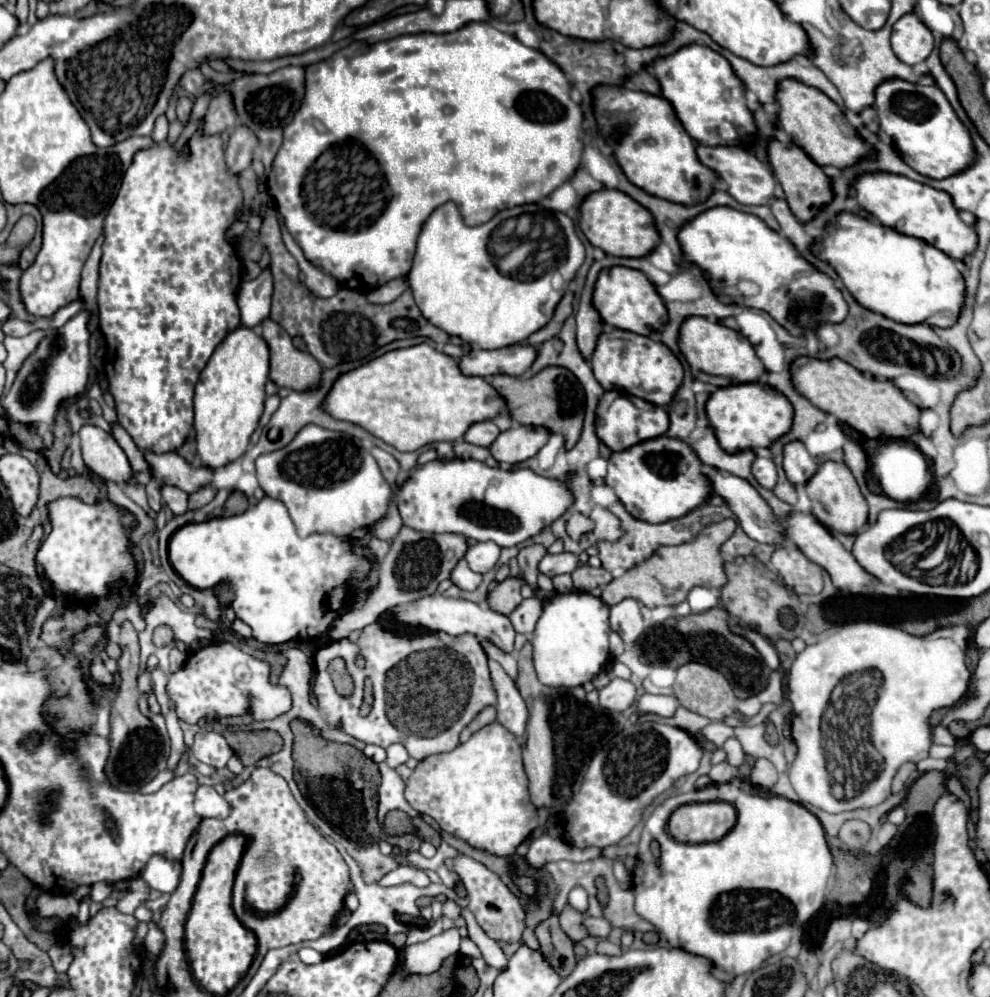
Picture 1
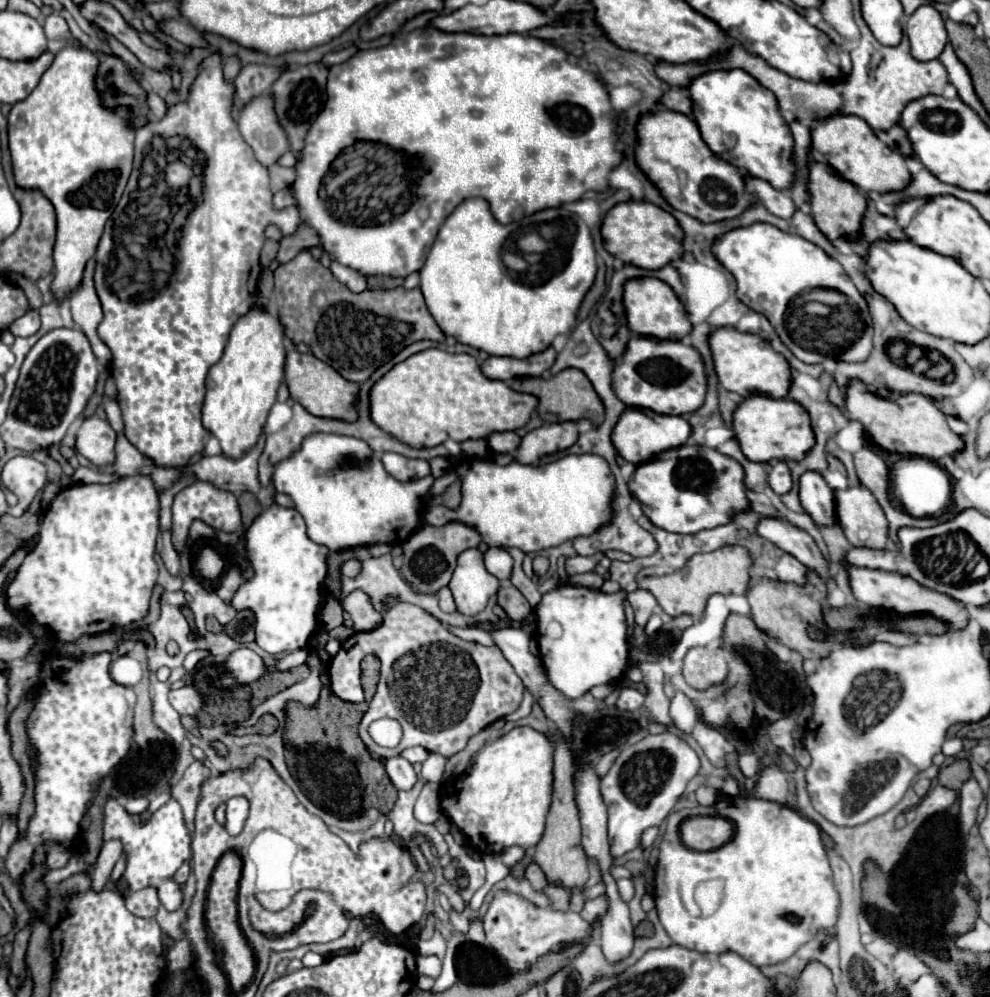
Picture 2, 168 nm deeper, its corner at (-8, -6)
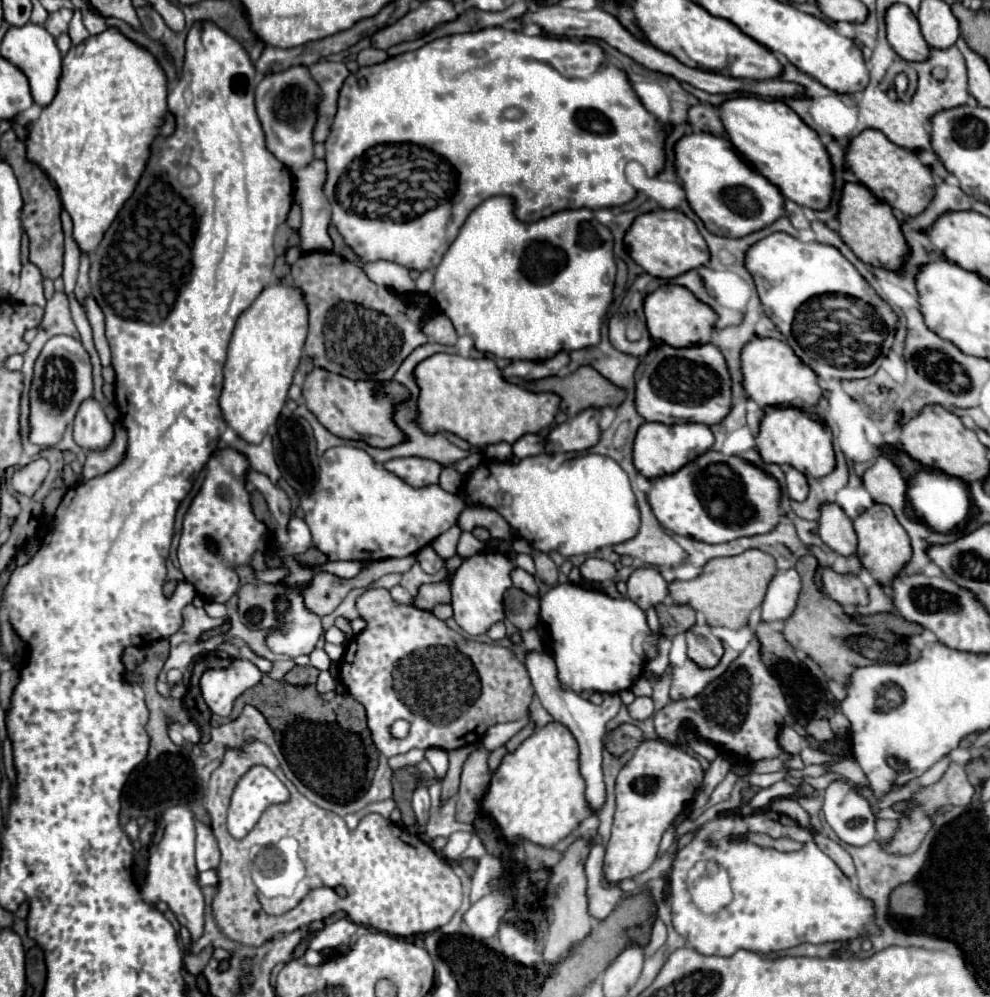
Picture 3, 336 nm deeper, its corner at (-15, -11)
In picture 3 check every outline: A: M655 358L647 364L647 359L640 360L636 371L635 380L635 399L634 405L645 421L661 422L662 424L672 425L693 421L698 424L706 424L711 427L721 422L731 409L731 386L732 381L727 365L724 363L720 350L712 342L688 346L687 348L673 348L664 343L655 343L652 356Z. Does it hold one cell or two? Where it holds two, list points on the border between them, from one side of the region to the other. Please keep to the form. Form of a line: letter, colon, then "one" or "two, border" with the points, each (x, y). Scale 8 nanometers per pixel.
A: one

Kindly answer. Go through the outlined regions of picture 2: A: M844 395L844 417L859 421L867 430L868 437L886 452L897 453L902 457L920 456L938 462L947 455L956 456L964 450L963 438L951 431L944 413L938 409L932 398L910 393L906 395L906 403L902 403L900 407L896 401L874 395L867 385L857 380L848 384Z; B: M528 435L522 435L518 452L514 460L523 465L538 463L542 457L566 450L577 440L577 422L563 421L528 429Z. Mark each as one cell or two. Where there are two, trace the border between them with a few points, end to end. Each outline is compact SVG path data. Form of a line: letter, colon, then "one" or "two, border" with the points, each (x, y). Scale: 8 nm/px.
A: one
B: one

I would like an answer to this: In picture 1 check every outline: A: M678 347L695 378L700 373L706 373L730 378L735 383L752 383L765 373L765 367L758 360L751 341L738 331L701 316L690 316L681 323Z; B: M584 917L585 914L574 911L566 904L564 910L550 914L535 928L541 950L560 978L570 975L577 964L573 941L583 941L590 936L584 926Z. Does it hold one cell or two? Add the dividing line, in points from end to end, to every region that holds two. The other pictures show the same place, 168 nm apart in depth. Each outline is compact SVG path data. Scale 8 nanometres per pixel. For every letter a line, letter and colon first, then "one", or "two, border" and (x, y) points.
A: one
B: two, border (558, 911), (559, 927), (572, 941)

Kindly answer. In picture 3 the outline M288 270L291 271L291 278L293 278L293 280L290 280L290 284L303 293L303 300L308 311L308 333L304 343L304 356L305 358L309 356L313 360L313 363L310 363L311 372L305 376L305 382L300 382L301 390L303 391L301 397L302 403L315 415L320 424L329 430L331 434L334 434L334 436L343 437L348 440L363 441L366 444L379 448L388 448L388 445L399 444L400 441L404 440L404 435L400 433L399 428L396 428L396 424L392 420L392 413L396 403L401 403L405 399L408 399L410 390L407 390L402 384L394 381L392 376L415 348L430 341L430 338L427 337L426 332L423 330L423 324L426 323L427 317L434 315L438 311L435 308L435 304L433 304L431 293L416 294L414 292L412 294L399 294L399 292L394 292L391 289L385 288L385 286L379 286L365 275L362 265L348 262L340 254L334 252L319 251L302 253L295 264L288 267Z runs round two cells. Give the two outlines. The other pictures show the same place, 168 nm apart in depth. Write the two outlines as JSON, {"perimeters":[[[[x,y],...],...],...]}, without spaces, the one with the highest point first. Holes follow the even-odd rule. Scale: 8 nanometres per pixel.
{"perimeters":[[[[319,251],[302,253],[295,264],[288,267],[288,270],[291,271],[291,278],[293,278],[293,280],[290,280],[290,284],[303,293],[303,300],[307,306],[308,333],[304,343],[304,356],[305,358],[309,356],[309,358],[313,360],[313,363],[310,363],[311,366],[325,368],[329,370],[329,372],[346,376],[346,378],[350,380],[373,380],[378,383],[383,383],[392,380],[392,376],[397,372],[399,366],[401,366],[405,358],[407,358],[415,348],[430,341],[430,338],[427,337],[426,332],[423,330],[423,324],[426,323],[427,317],[434,315],[438,311],[437,308],[435,308],[435,304],[433,304],[431,293],[416,294],[414,292],[412,294],[399,294],[399,292],[394,292],[391,289],[385,288],[385,286],[379,286],[365,275],[362,265],[348,262],[348,260],[344,260],[340,254],[334,252]]],[[[311,366],[310,369],[305,382],[300,382],[302,403],[331,434],[348,440],[363,441],[379,448],[388,448],[388,445],[399,444],[404,440],[404,435],[392,420],[392,413],[396,403],[408,399],[410,390],[393,379],[383,383],[350,380],[325,368]]]]}

